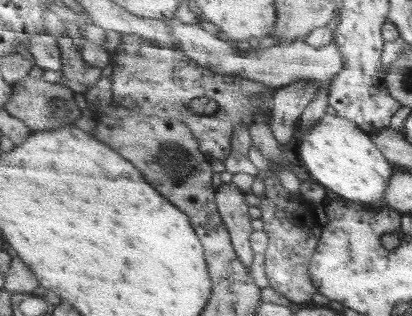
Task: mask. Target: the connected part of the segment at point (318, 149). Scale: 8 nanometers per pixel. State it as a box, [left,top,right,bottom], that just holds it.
[297,113,396,207]

